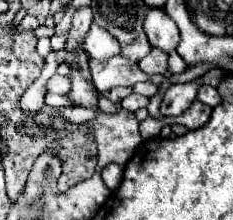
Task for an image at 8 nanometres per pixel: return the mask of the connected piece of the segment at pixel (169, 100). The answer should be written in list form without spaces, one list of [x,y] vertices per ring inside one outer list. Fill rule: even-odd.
[[[189,83],[189,85],[172,85],[165,92],[163,101],[161,101],[161,113],[163,115],[171,115],[171,117],[177,117],[179,113],[183,113],[187,107],[189,107],[189,103],[195,99],[195,87],[197,87],[199,83]],[[179,93],[179,95],[177,95]],[[181,93],[187,93],[187,95],[181,95]]]

